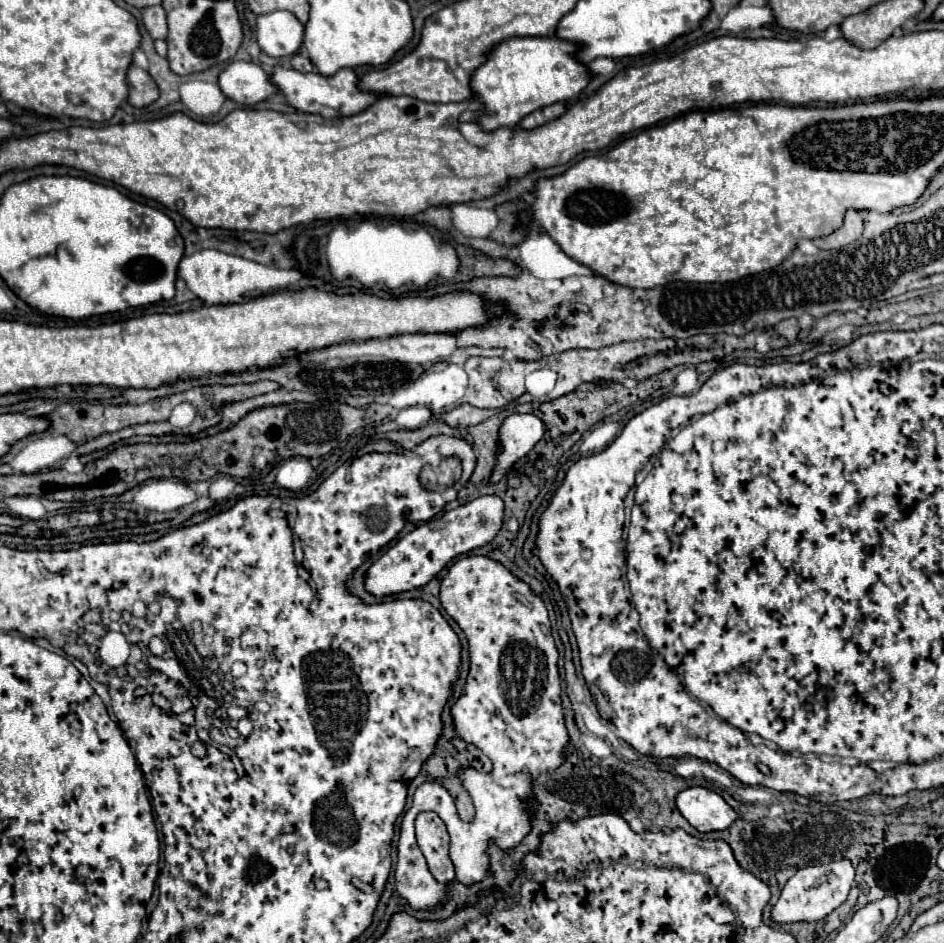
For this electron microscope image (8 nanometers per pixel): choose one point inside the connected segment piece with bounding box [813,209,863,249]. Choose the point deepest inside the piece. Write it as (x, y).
(851, 231)

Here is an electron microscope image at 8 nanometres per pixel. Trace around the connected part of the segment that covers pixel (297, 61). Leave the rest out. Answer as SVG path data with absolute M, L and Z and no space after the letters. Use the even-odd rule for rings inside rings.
M303 53L293 55L293 59L291 59L291 67L297 69L297 71L301 71L301 73L311 73L311 71L313 71L313 63L311 63L309 57L303 55Z

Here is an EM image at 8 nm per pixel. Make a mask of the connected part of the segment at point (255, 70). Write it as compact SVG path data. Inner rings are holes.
M233 61L219 75L219 87L231 101L247 107L277 95L277 87L273 87L269 73L253 61Z

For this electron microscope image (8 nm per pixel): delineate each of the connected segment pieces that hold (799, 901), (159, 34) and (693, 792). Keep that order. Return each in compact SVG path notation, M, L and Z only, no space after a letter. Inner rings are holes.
M849 859L833 861L827 865L811 865L799 869L783 887L777 905L773 907L771 915L779 923L793 923L793 921L819 921L827 917L833 909L837 909L849 895L853 885L855 869Z
M161 5L147 7L143 11L143 23L153 39L167 39L167 33L169 33L167 15L165 15L165 9Z
M689 787L675 799L679 813L701 833L727 829L737 813L725 803L721 795L705 787Z

